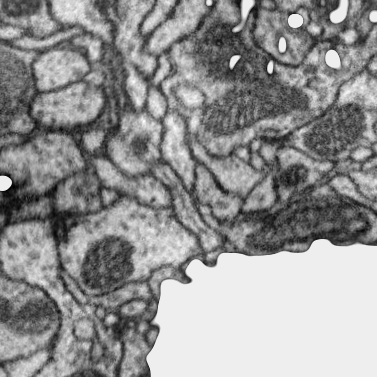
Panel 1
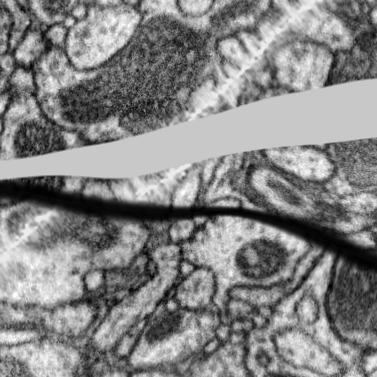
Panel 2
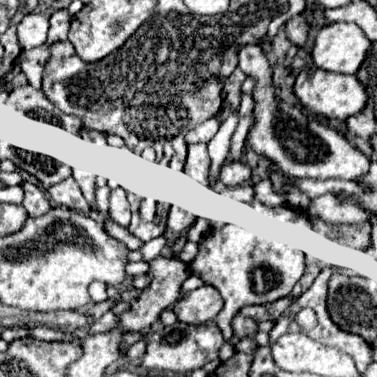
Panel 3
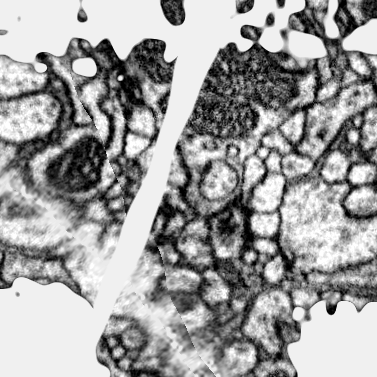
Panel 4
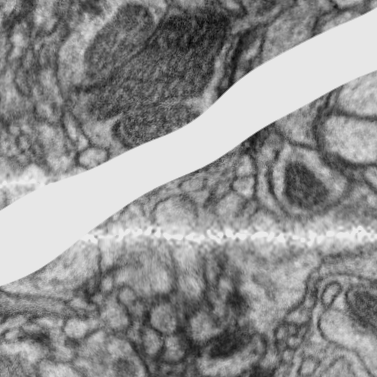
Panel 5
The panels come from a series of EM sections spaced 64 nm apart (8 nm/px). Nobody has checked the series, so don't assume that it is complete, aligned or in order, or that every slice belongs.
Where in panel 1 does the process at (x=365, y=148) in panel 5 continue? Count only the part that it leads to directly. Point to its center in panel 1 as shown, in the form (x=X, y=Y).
(x=72, y=107)

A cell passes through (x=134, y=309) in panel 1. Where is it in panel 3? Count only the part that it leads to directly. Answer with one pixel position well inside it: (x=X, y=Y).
(x=243, y=328)

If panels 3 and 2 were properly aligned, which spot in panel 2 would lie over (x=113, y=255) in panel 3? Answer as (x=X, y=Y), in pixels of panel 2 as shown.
(x=121, y=237)

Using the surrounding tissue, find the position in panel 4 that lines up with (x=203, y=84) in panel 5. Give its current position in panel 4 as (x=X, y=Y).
(x=147, y=70)

